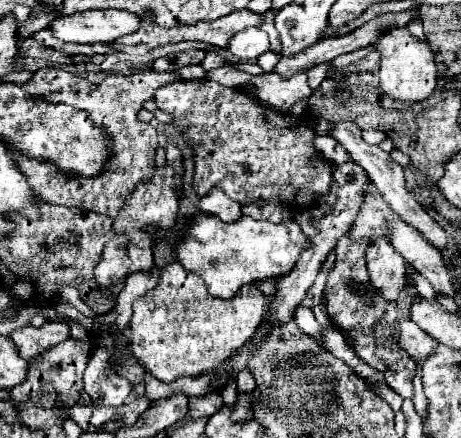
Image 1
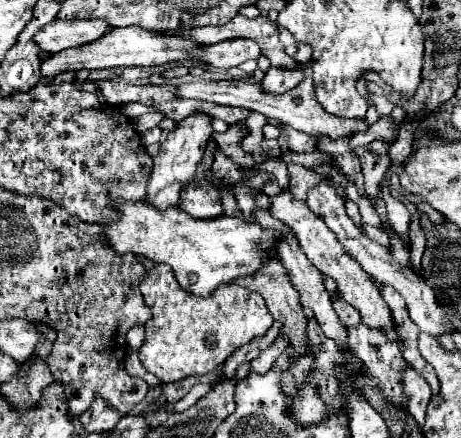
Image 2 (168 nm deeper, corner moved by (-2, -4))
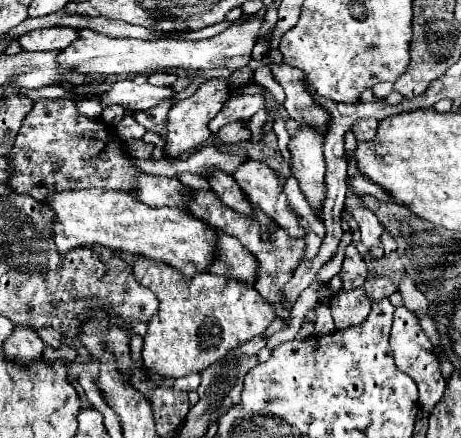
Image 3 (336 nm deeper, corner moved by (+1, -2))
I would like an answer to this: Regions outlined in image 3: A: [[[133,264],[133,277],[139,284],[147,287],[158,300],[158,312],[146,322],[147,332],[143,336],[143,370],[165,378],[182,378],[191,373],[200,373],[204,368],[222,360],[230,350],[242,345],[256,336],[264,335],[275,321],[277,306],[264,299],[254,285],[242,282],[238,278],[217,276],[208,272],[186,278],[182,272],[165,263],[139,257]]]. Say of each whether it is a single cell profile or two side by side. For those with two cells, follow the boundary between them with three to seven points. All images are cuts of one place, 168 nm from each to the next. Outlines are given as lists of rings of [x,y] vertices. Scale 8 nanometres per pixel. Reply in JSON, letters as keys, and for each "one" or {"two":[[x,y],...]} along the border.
{"A":"one"}

